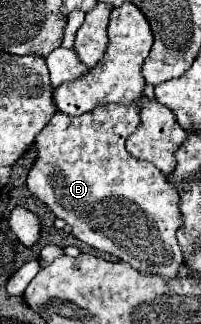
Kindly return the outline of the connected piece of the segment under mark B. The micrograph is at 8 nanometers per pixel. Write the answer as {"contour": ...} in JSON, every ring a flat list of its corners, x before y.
{"contour":[[106,104,78,118,56,112,36,136,34,144,38,148,38,158,28,172,28,190,32,196,42,200,56,214,56,218,62,218,80,242,96,250,110,252,142,274,154,274,162,276,164,280,172,280,180,274,184,264,184,256,176,240,176,232,182,226,182,212,178,208,180,196,166,176,154,168,154,164,138,160,126,152,124,142,138,128,138,122,140,110,134,104]]}

